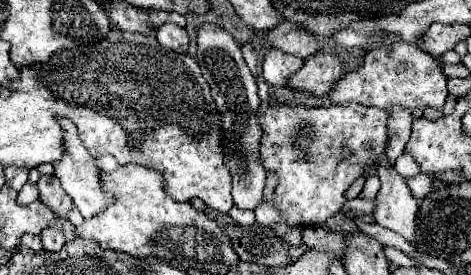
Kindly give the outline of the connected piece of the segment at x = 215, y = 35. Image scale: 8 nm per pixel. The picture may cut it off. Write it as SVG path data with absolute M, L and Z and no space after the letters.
M218 24L200 26L196 62L200 64L202 76L212 88L212 98L216 102L216 108L222 114L222 128L226 132L226 140L224 140L226 164L234 180L234 186L232 186L234 204L238 208L254 210L262 202L262 190L266 184L266 172L258 162L258 142L262 132L256 124L256 110L260 106L256 80L250 74L234 36Z

